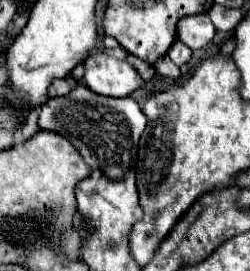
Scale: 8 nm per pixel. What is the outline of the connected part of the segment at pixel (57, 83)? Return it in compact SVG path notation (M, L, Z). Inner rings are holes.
M55 79L49 87L49 97L65 97L71 93L71 83L67 79Z

